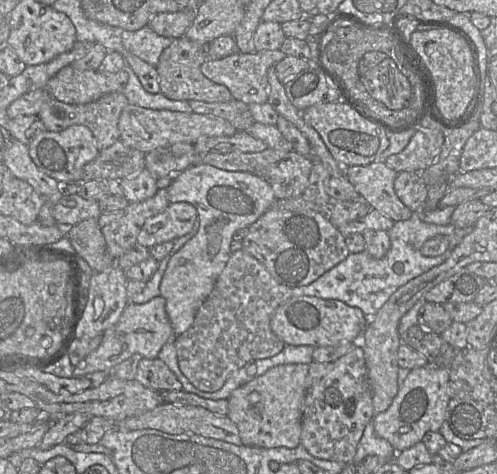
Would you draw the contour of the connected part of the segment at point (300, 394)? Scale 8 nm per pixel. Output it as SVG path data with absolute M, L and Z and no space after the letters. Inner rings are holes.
M307 364L275 366L230 394L227 416L237 426L242 445L261 448L296 448L301 445L308 372Z

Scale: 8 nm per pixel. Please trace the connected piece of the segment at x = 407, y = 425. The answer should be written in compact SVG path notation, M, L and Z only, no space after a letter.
M426 365L410 370L389 408L375 414L372 423L375 433L387 440L396 452L408 449L428 431L438 432L449 403L449 368Z

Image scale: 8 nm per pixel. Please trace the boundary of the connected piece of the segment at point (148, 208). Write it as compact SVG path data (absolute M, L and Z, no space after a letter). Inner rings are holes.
M165 185L148 199L98 217L98 225L114 261L137 243L137 236L146 220L162 212L169 204Z

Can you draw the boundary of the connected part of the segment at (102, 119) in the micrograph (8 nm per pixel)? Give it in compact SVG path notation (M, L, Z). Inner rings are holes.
M112 92L87 104L68 104L53 97L43 105L38 113L38 118L43 122L47 131L62 131L72 125L88 127L95 140L97 148L104 150L119 140L118 120L122 110L129 104L123 92Z

